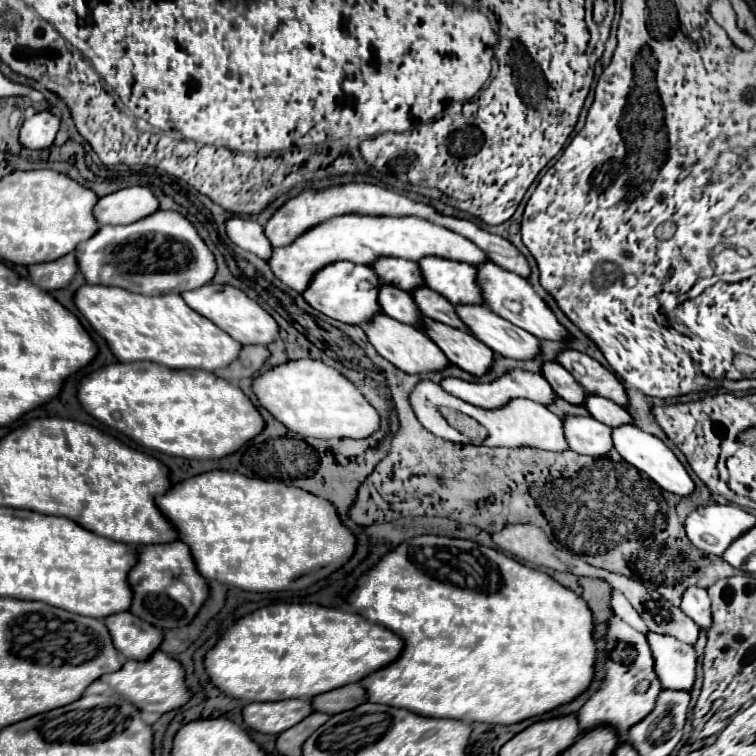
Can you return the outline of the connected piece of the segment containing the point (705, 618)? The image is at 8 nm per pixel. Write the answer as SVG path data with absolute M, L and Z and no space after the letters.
M688 586L686 592L684 592L684 596L682 596L680 608L698 626L710 628L710 624L712 624L712 618L710 618L710 600L708 600L708 592L704 588L700 588L700 586Z

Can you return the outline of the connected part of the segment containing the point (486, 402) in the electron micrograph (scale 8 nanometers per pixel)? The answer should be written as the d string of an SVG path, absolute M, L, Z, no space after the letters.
M508 370L504 372L502 376L498 376L496 380L488 382L488 384L480 384L480 382L468 382L468 380L460 380L460 378L444 378L440 382L440 386L454 394L456 398L462 398L474 406L480 406L480 408L500 408L504 406L508 400L512 398L530 398L534 402L540 402L540 404L550 404L552 398L554 398L554 390L550 388L550 384L544 380L544 376L540 372L530 372L530 370Z

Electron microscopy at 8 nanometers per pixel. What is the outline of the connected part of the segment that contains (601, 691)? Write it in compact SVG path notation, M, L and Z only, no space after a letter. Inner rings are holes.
M648 648L648 652L644 652L644 656L646 656L646 662L642 662L642 664L632 664L632 666L622 666L616 662L604 664L606 676L604 676L600 688L588 698L588 702L578 712L578 722L584 732L590 728L596 728L600 724L610 724L610 726L618 728L620 742L626 742L628 728L652 712L652 708L656 704L656 696L660 692L660 682L654 672L654 660L650 654L650 648ZM640 682L648 682L646 692L638 690Z

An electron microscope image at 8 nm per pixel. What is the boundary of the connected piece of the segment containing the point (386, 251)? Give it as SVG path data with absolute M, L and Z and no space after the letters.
M332 216L332 220L324 220L316 228L310 228L300 238L284 248L272 248L272 256L268 260L274 276L282 280L296 292L304 292L316 270L326 264L348 260L356 264L372 264L380 256L398 256L412 262L418 262L424 256L442 256L448 260L468 262L472 266L480 266L488 256L464 236L432 224L430 220L416 216Z

